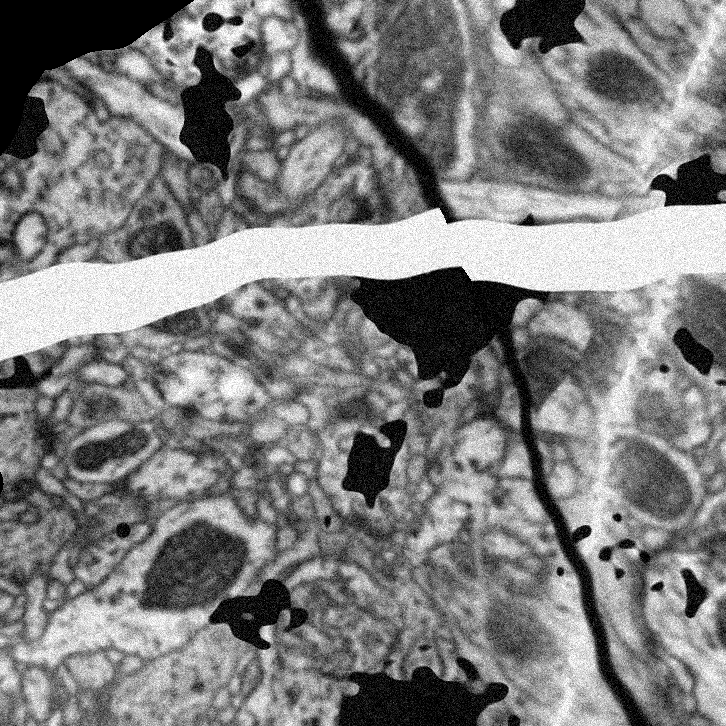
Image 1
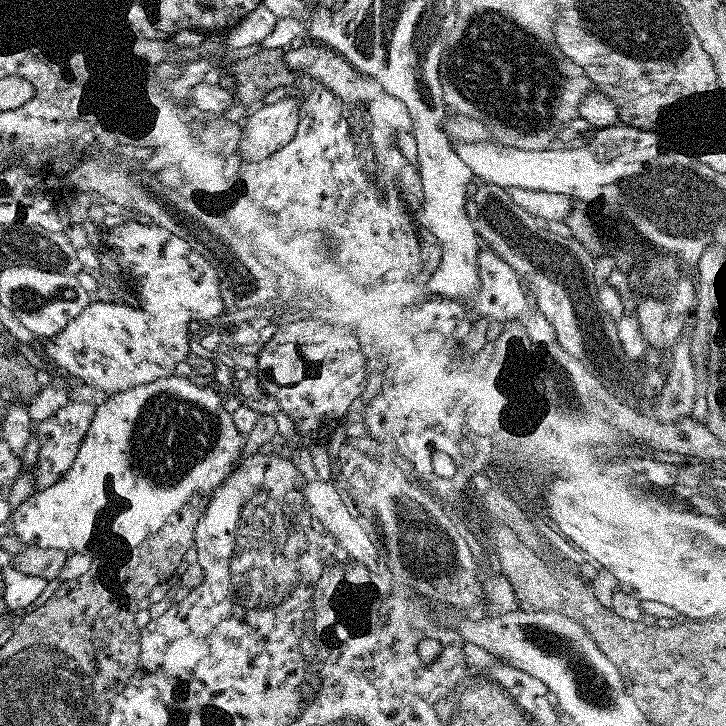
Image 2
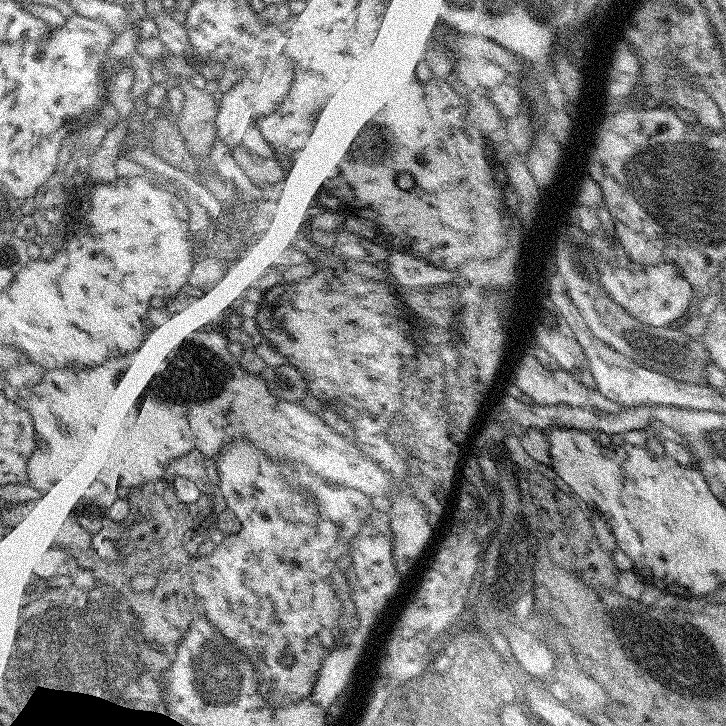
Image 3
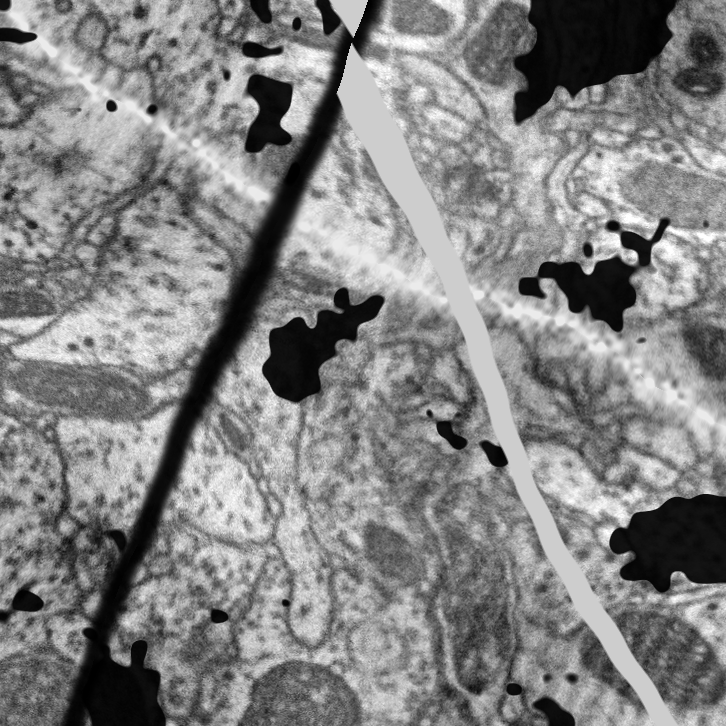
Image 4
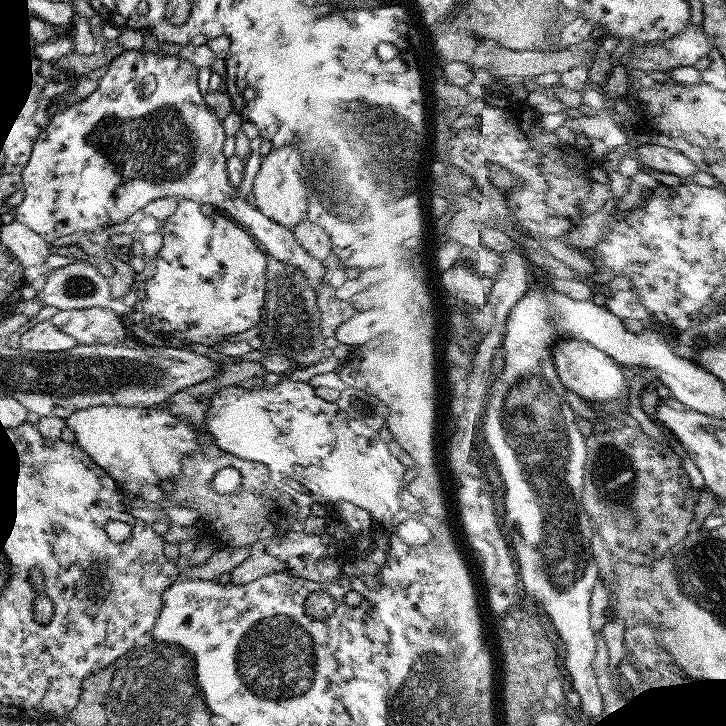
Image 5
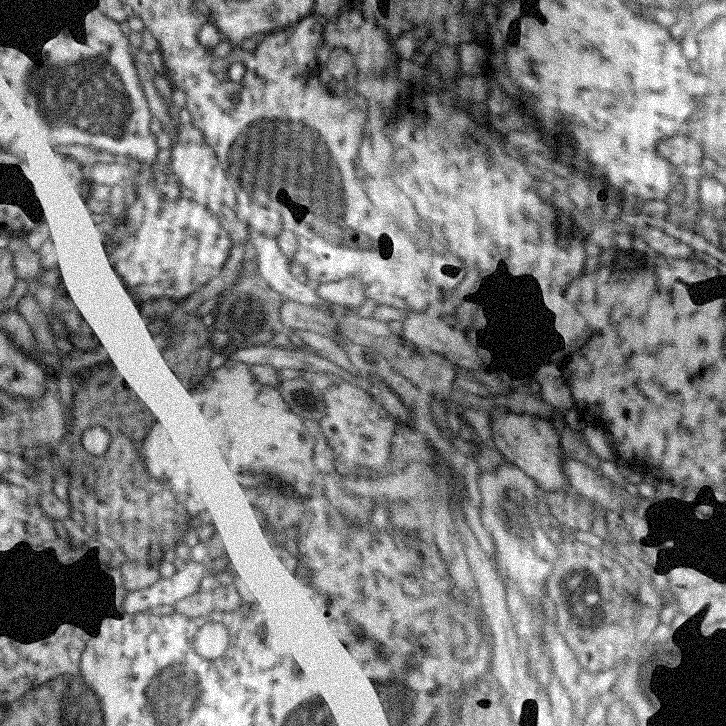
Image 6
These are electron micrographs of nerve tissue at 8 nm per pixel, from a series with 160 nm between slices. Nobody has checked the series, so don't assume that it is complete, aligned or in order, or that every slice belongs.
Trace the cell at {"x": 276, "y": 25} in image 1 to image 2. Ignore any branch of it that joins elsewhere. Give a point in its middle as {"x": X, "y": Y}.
{"x": 401, "y": 14}

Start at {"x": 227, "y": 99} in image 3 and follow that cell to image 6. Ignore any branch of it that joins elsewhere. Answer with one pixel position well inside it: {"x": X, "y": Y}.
{"x": 197, "y": 169}

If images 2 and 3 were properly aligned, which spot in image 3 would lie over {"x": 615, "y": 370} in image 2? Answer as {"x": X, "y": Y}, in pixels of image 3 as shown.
{"x": 622, "y": 329}

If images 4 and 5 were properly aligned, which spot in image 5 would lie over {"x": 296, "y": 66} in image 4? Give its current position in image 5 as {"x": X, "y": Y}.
{"x": 357, "y": 35}

